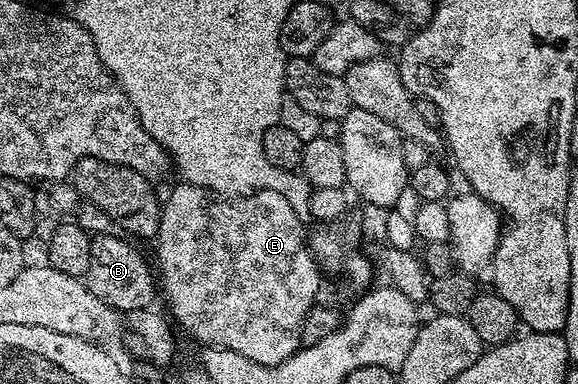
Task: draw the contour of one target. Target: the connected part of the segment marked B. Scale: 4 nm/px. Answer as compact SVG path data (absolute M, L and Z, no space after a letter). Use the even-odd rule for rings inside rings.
M118 234L100 235L92 238L91 252L89 253L89 269L85 282L89 290L94 293L106 307L111 307L120 313L138 313L152 306L157 293L157 279L153 274L153 267L147 264L147 259L134 247L134 242ZM131 242L131 243L126 243ZM151 271L152 275L151 276Z

